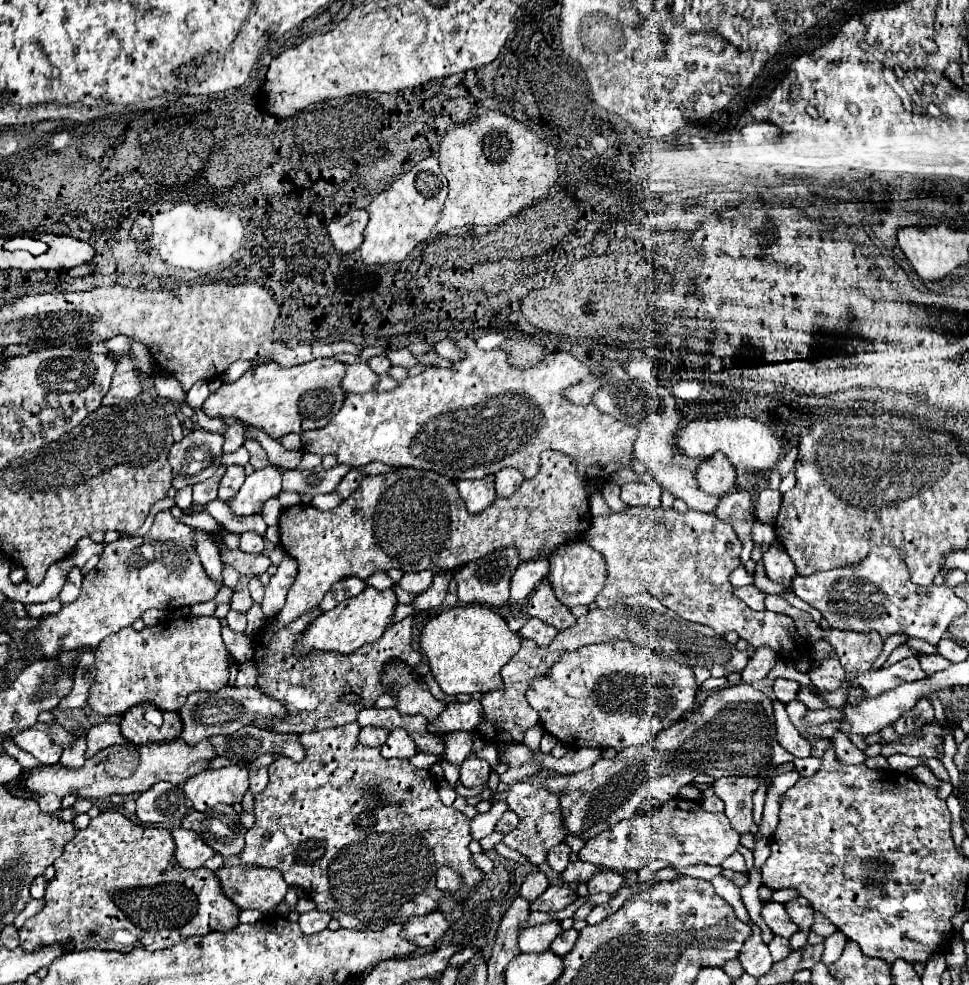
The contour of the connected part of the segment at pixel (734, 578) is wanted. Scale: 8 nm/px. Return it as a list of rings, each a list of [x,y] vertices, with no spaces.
[[[739,566],[739,568],[731,574],[731,584],[735,584],[735,586],[749,586],[749,584],[753,584],[753,576],[749,576],[743,566]]]

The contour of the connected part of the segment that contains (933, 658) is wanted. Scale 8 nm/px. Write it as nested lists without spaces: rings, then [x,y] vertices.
[[[931,654],[931,656],[919,656],[921,668],[927,672],[927,676],[933,676],[935,672],[941,672],[945,668],[949,668],[949,660],[945,660],[941,654]]]

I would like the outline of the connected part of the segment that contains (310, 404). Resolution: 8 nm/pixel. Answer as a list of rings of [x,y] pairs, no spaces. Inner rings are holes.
[[[317,358],[291,368],[277,362],[263,362],[249,368],[239,380],[221,384],[219,390],[211,392],[203,404],[203,412],[211,418],[225,416],[263,428],[273,438],[285,436],[287,432],[301,434],[303,430],[323,428],[341,410],[345,400],[345,392],[341,392],[345,368],[347,364],[335,358]]]

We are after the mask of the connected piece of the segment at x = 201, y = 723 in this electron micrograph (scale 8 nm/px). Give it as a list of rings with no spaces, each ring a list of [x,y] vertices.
[[[225,686],[217,692],[193,692],[193,694],[187,696],[187,702],[179,710],[179,714],[181,714],[181,720],[183,720],[181,736],[187,744],[197,744],[203,738],[217,736],[217,734],[233,734],[237,728],[253,724],[255,714],[279,716],[279,718],[287,716],[285,708],[277,700],[257,692],[257,688],[251,688],[251,686],[243,686],[243,688]]]

